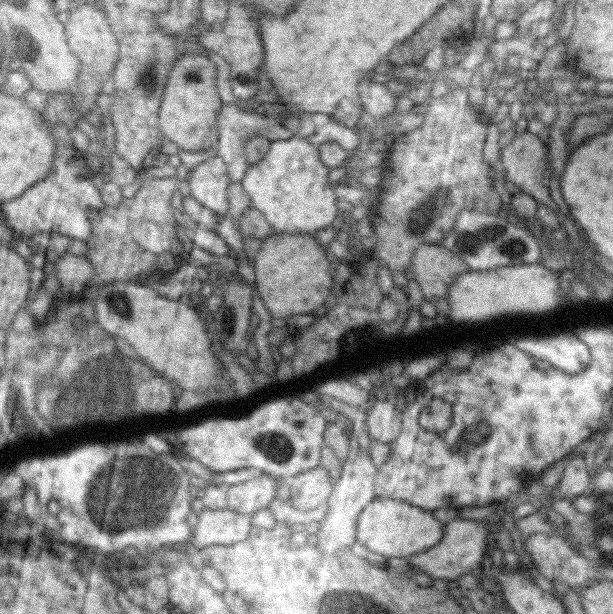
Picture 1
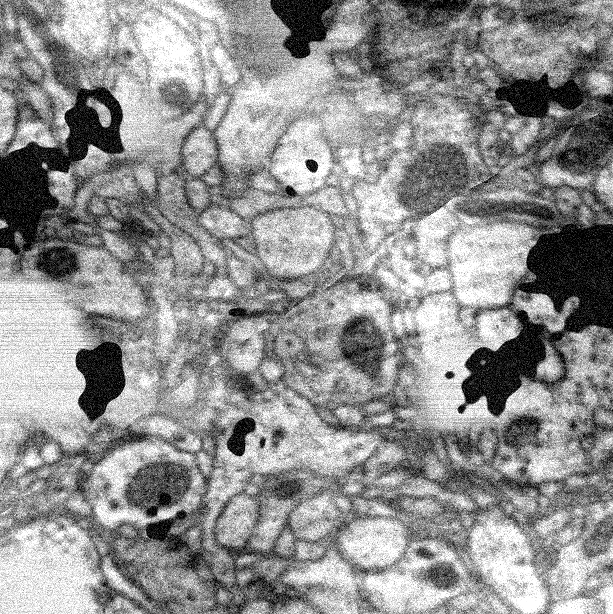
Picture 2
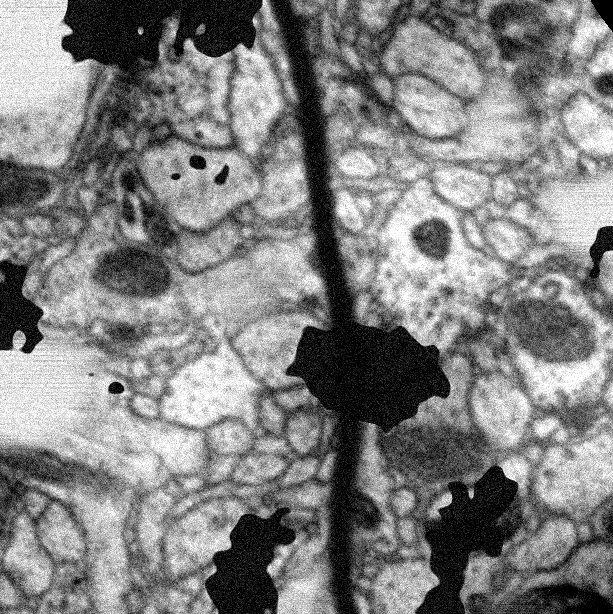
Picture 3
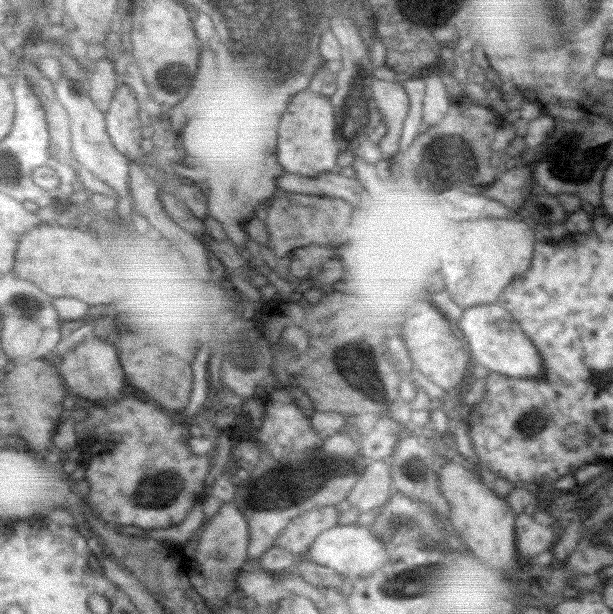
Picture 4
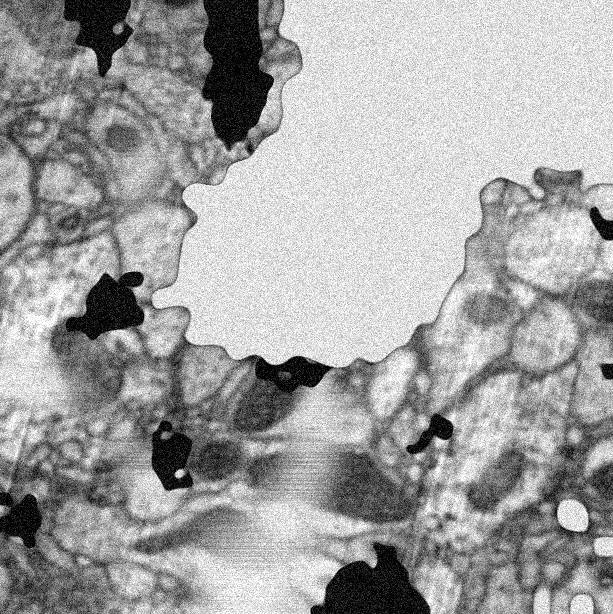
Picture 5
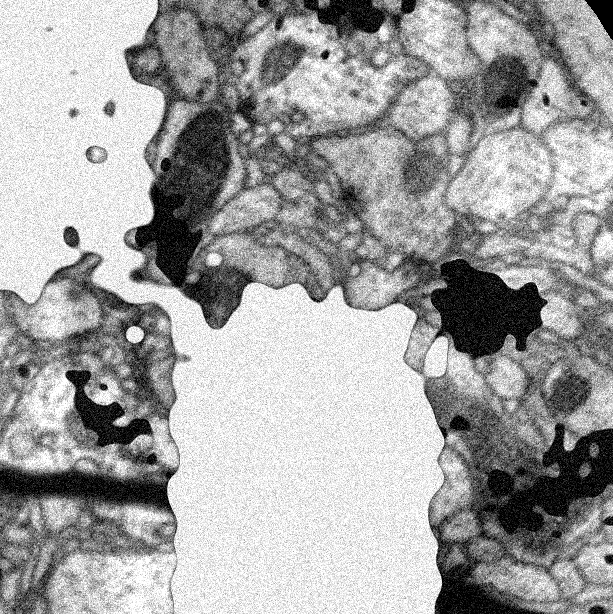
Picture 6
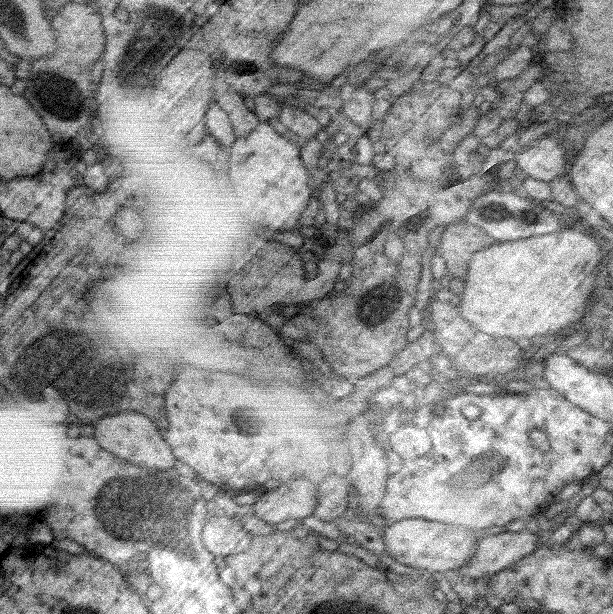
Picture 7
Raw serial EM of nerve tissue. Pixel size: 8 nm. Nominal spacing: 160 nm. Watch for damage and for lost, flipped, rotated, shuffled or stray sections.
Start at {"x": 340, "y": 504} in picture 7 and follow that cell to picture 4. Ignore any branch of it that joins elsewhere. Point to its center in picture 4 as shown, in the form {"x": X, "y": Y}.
{"x": 301, "y": 536}

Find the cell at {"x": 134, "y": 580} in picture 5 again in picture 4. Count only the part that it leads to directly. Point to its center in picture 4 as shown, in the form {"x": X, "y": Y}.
{"x": 534, "y": 538}

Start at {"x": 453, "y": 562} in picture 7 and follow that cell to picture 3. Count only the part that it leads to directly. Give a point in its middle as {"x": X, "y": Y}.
{"x": 430, "y": 110}

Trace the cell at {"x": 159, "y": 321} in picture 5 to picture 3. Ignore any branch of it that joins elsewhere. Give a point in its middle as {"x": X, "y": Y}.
{"x": 255, "y": 103}

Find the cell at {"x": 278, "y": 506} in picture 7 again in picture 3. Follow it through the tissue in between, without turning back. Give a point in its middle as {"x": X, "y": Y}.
{"x": 509, "y": 241}

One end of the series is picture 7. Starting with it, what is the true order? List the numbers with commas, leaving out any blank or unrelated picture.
7, 1, 3, 2, 4, 6, 5

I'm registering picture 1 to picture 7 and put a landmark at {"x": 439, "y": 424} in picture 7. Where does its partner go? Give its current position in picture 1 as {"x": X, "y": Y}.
{"x": 419, "y": 394}

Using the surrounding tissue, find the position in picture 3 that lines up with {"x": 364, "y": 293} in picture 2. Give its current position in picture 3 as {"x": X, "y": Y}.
{"x": 313, "y": 273}

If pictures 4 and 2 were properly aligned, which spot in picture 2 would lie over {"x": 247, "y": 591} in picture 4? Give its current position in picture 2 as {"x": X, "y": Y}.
{"x": 249, "y": 586}

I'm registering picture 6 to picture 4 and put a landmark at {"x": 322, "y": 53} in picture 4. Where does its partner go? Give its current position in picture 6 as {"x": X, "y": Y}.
{"x": 473, "y": 536}

